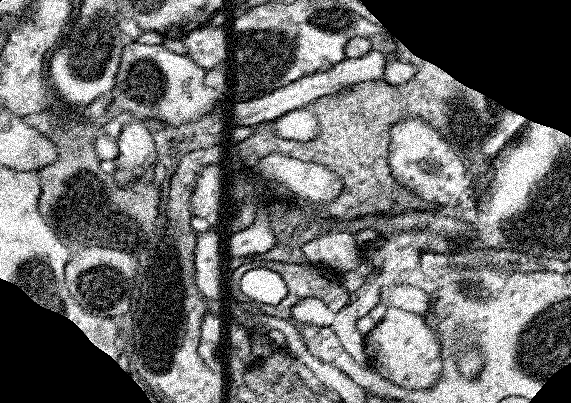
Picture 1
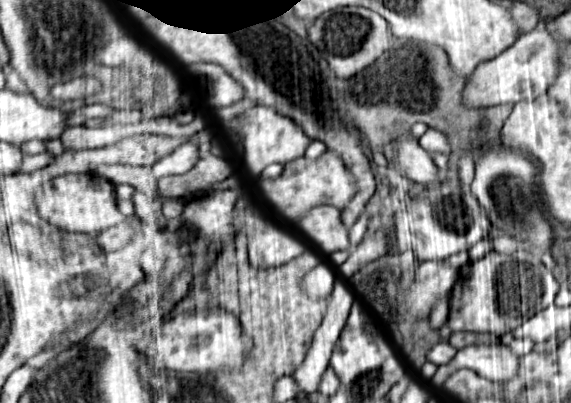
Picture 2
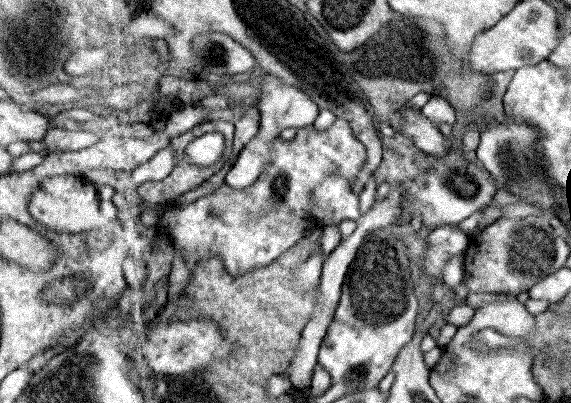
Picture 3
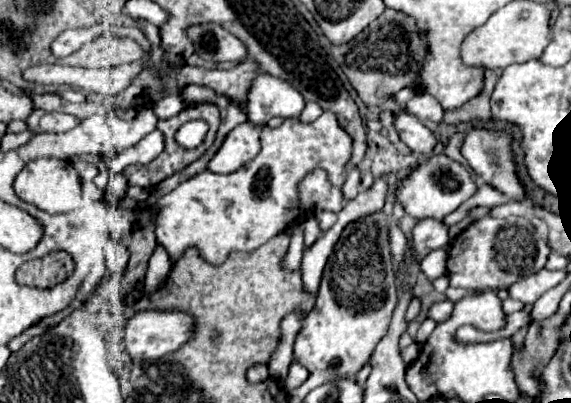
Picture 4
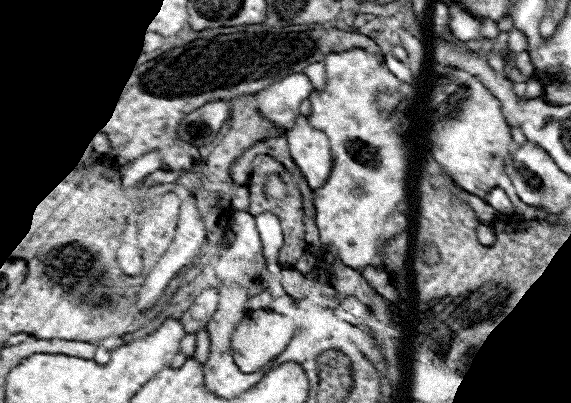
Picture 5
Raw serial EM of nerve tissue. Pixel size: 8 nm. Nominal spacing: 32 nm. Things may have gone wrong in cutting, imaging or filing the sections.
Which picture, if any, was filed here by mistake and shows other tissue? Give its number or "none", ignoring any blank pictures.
none

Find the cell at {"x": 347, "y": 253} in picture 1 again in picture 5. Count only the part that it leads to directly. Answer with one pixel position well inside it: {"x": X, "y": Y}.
{"x": 374, "y": 173}

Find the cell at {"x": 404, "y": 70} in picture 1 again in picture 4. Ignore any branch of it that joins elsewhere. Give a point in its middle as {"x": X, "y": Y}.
{"x": 259, "y": 373}

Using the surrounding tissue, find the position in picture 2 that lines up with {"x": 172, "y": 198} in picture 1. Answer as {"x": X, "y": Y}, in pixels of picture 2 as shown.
{"x": 354, "y": 147}

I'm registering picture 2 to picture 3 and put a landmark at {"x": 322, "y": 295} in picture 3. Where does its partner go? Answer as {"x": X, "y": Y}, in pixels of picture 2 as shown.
{"x": 336, "y": 300}

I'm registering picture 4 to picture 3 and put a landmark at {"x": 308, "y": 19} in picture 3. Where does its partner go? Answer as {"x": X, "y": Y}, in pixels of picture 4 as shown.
{"x": 298, "y": 10}

